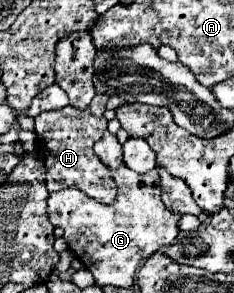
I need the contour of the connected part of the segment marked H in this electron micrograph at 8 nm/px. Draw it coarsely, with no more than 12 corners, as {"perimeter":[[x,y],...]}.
{"perimeter":[[108,96],[36,118],[48,192],[76,186],[102,204],[114,178],[92,150]]}

